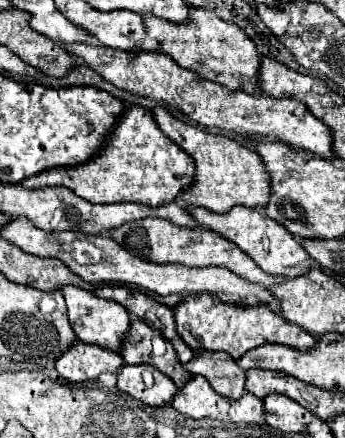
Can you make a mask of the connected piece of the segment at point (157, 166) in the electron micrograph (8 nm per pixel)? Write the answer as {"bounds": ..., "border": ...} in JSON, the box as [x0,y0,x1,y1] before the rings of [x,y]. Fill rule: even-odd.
{"bounds":[21,105,193,207],"border":[[[137,105],[125,107],[125,113],[119,117],[115,129],[107,137],[101,155],[77,167],[49,169],[41,175],[33,175],[21,181],[21,185],[27,189],[41,189],[51,185],[67,187],[91,203],[141,203],[149,207],[159,207],[175,201],[179,193],[189,189],[193,183],[193,157],[181,151],[177,143],[159,131],[151,111]]]}

